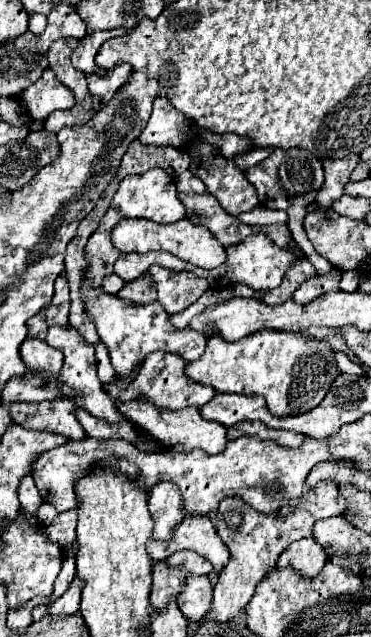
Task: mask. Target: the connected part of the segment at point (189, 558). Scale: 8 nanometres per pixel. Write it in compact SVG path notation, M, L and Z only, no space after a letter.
M192 550L176 552L174 556L170 556L168 562L172 566L180 566L186 572L192 572L192 574L206 574L208 576L214 570L214 566L210 566L210 562L206 558L202 558L200 554L194 554Z

